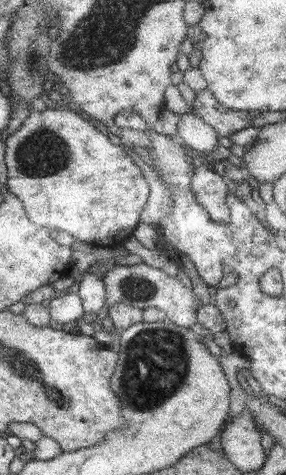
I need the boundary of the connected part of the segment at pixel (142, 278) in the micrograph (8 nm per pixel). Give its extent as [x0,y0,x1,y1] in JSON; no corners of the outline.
[104,263,199,326]

